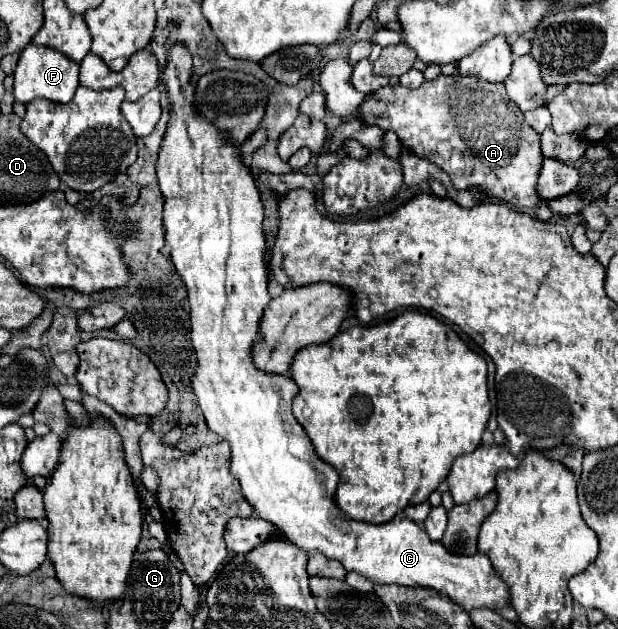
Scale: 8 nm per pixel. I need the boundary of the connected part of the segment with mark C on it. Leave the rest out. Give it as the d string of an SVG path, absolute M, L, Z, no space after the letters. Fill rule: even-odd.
M183 48L171 52L171 60L163 72L163 82L169 92L171 120L159 150L157 176L159 186L165 196L163 220L167 224L167 244L171 248L171 262L179 272L189 298L191 316L191 342L197 354L197 368L191 376L191 388L199 400L207 426L223 440L231 444L231 474L239 480L241 490L249 504L255 508L257 516L273 522L285 536L295 540L305 552L319 550L327 558L339 560L345 570L363 574L365 578L379 584L423 584L437 592L443 592L455 600L461 608L489 608L499 610L509 606L509 588L495 576L491 562L483 554L475 556L455 556L427 536L425 528L407 520L405 516L395 516L385 524L357 522L345 516L335 504L335 490L339 484L339 472L323 462L303 426L291 414L291 402L299 394L297 384L283 374L261 372L253 364L251 350L255 344L263 342L259 322L271 296L267 292L267 268L263 260L265 236L263 236L263 204L255 178L239 158L239 148L227 140L225 132L213 128L203 118L191 114L191 56ZM175 108L185 108L187 114L177 114Z

